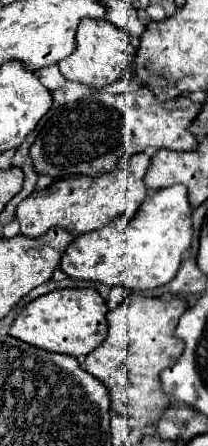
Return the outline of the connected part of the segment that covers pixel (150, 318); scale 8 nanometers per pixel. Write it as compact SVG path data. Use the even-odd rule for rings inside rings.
M126 297L116 309L108 311L106 319L108 319L108 337L104 339L104 343L100 347L96 347L92 353L88 353L82 361L82 369L88 371L90 375L94 375L98 381L102 381L108 387L110 393L110 401L112 401L112 409L122 415L130 429L144 429L146 425L154 425L160 415L164 413L164 409L170 405L168 395L164 395L162 387L160 387L160 371L174 365L178 361L178 357L182 355L182 341L176 339L174 331L176 331L176 323L180 319L180 315L186 311L186 301L180 297L172 297L172 301L164 303L160 299L152 299L152 297Z

